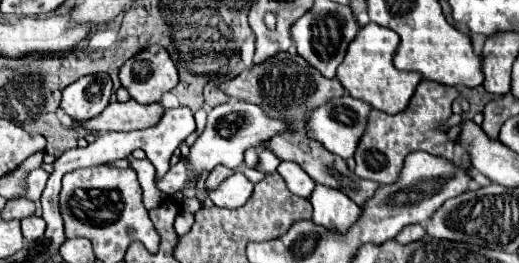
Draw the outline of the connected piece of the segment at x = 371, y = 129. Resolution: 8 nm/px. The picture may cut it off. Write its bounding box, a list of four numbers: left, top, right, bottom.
[354,80,458,184]

